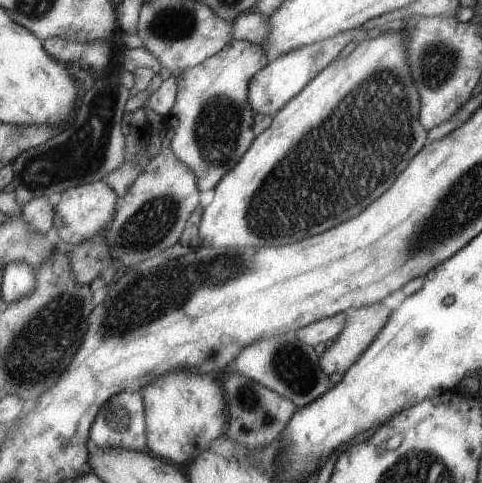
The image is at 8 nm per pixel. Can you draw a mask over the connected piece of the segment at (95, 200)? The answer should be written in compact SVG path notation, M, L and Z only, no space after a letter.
M95 181L68 188L59 195L60 199L52 216L53 228L61 241L71 246L91 239L100 231L103 232L112 220L119 202L116 192L111 190L105 181Z

